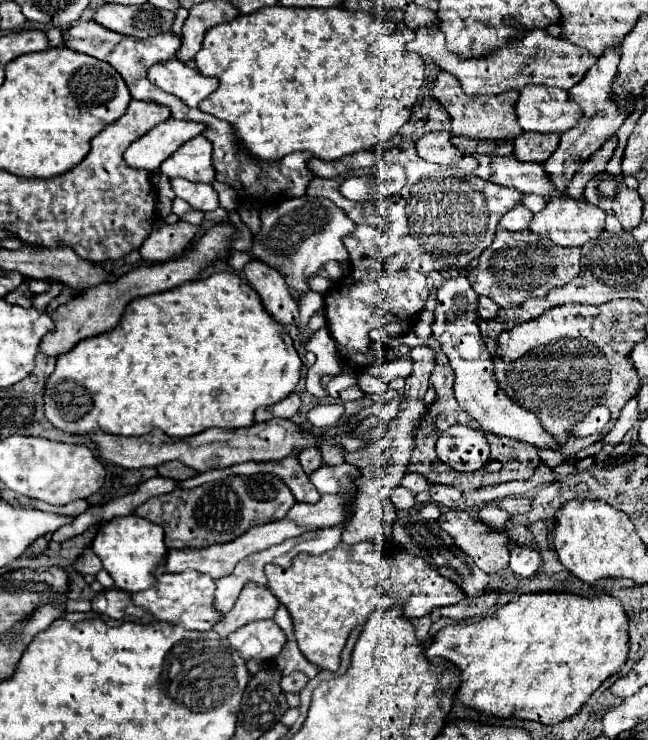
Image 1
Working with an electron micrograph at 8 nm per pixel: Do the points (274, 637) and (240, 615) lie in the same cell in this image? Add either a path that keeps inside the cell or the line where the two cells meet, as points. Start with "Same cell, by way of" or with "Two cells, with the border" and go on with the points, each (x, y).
Two cells, with the border (227, 639), (232, 633), (234, 633), (235, 630), (238, 630), (240, 627), (243, 627), (248, 623), (272, 619)

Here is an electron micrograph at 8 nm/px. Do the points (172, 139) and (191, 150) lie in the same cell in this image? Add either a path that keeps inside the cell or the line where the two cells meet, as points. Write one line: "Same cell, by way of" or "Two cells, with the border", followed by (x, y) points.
Two cells, with the border (158, 171), (160, 165), (186, 141), (204, 134)

